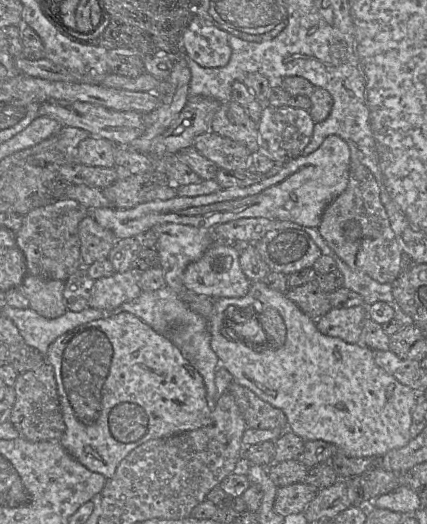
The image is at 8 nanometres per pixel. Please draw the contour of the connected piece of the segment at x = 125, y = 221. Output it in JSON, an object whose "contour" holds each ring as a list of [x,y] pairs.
{"contour":[[[332,135],[313,153],[287,161],[274,176],[248,187],[220,189],[196,197],[176,196],[164,201],[154,200],[125,210],[111,207],[89,209],[88,215],[101,227],[112,231],[117,239],[135,237],[164,223],[212,229],[233,220],[259,217],[318,228],[325,208],[347,188],[350,165],[347,143],[341,137]]]}

